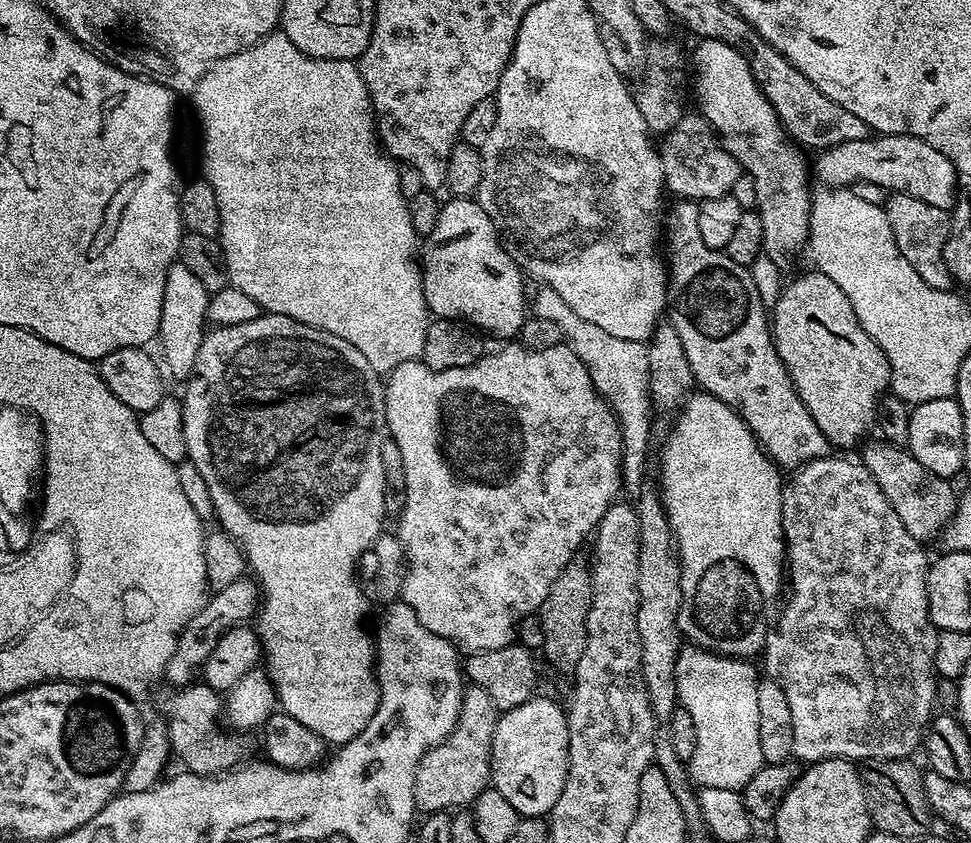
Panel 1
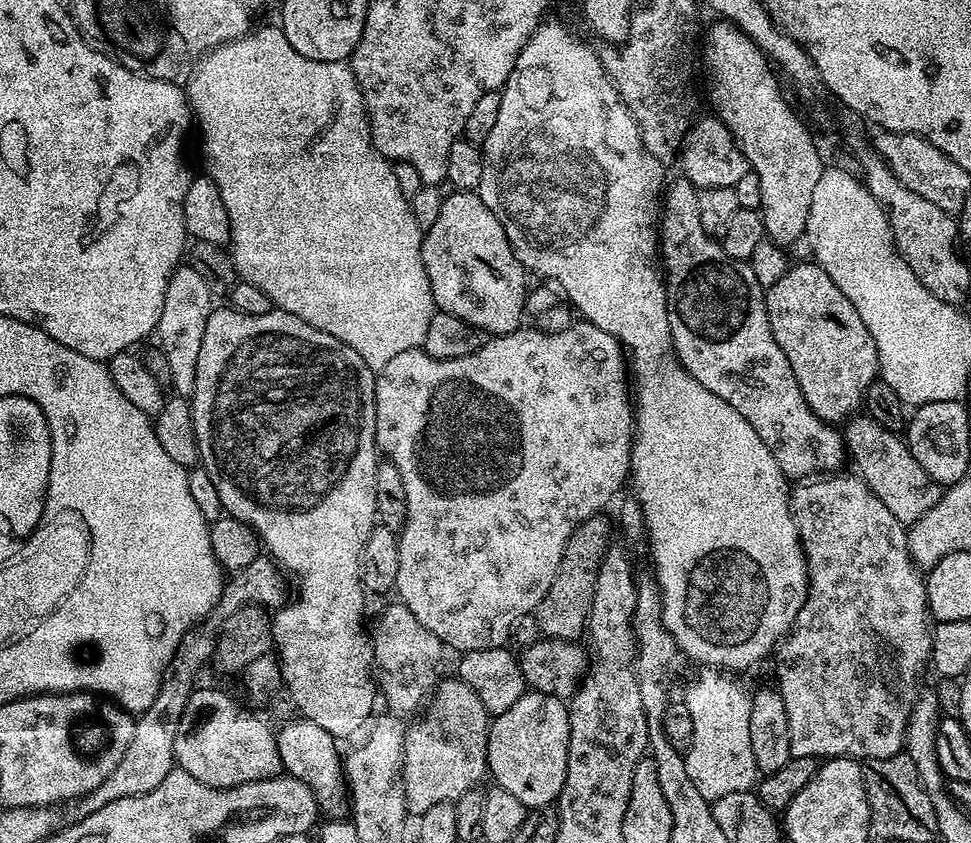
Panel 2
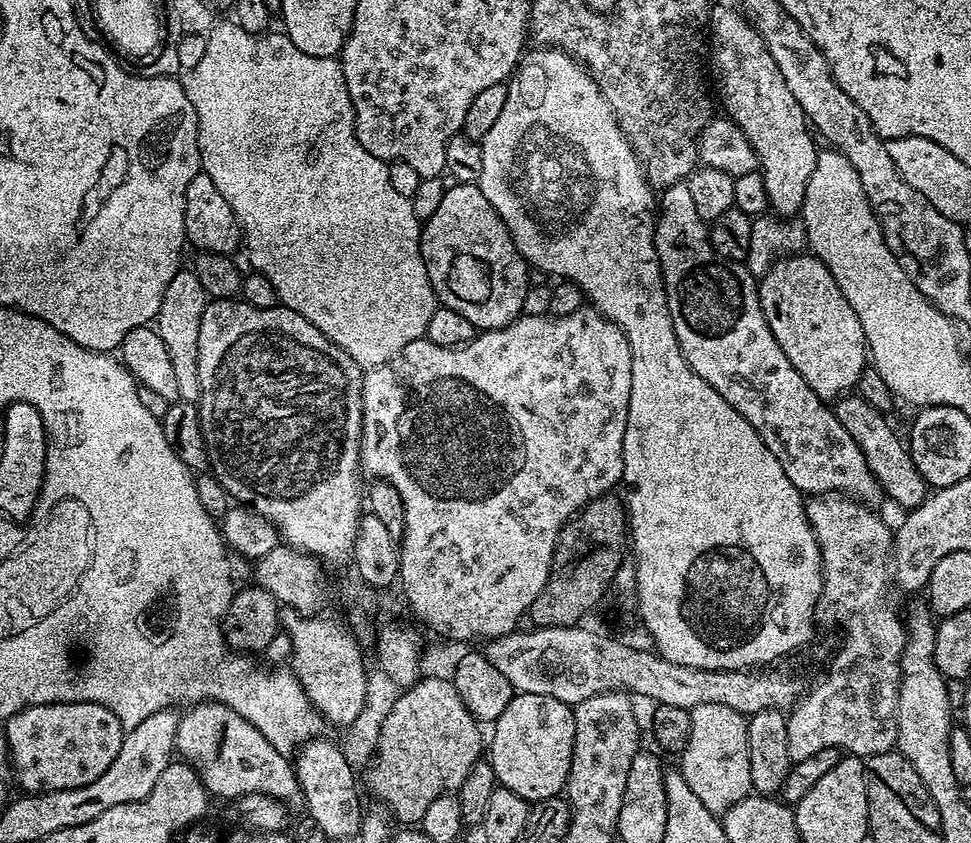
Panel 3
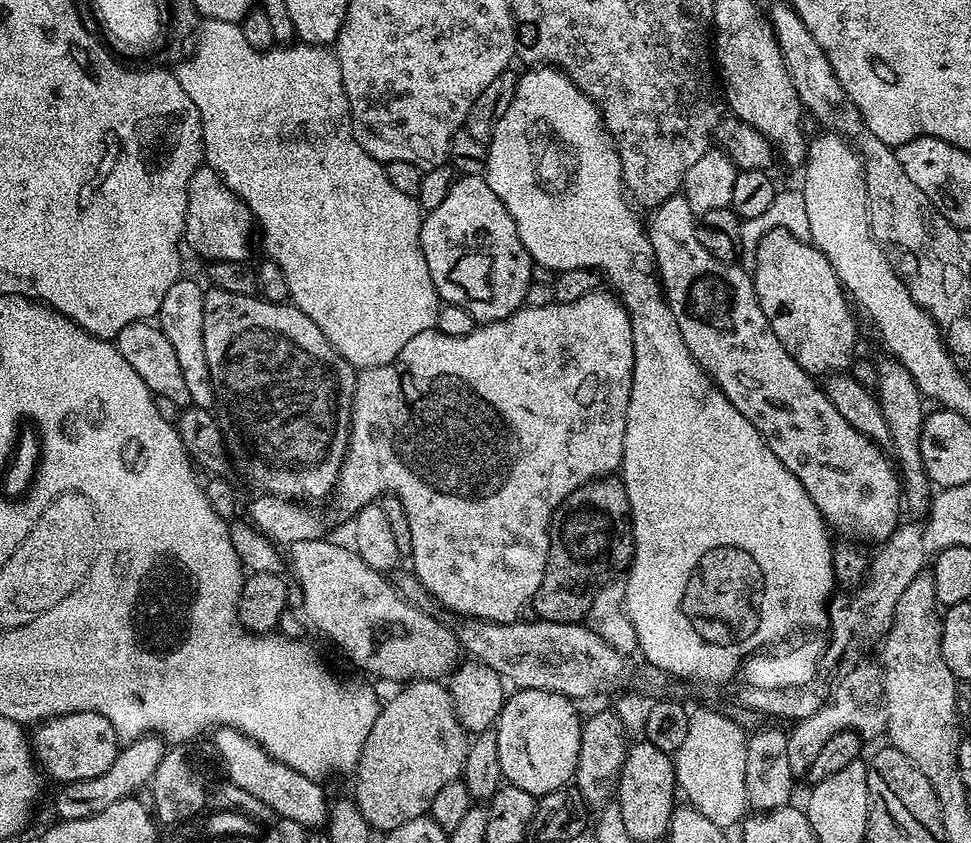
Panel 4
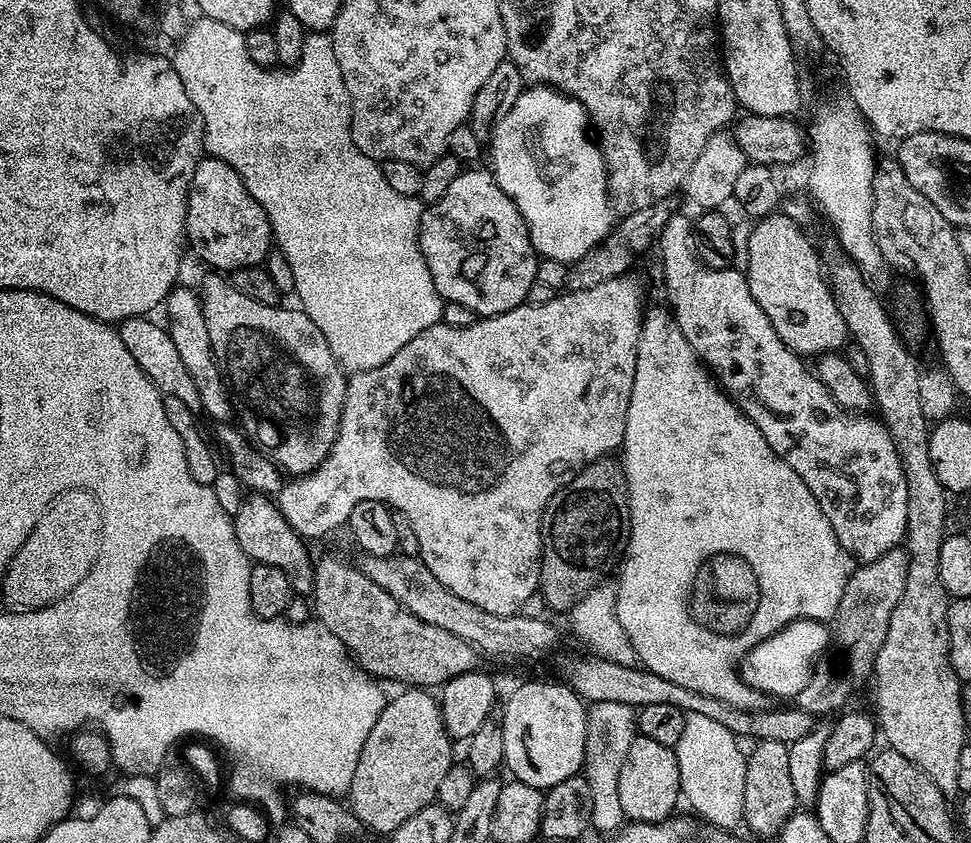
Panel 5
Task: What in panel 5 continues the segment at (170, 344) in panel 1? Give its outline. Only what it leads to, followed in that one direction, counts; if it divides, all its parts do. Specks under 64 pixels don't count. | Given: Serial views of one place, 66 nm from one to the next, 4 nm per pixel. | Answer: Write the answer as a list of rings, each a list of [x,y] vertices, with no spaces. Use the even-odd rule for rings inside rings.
[[[177,286],[165,298],[162,312],[168,315],[166,329],[170,338],[174,340],[175,349],[178,350],[187,373],[194,380],[195,389],[198,390],[201,399],[203,413],[207,413],[212,422],[227,421],[230,417],[228,415],[232,412],[232,404],[234,408],[234,400],[230,395],[225,373],[216,359],[216,353],[212,351],[210,346],[210,330],[206,330],[206,318],[202,314],[199,295],[193,289],[191,292],[188,288]]]

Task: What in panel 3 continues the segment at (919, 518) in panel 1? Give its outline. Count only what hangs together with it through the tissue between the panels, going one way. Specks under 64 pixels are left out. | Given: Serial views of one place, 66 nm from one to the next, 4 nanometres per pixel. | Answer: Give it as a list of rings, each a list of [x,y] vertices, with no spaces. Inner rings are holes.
[[[845,394],[839,397],[835,401],[834,411],[838,422],[842,422],[842,426],[846,426],[846,434],[850,434],[850,438],[854,438],[854,442],[858,442],[858,446],[866,458],[866,466],[870,466],[879,491],[883,495],[885,492],[898,507],[904,508],[903,510],[918,507],[924,501],[924,497],[929,495],[930,485],[922,478],[922,474],[918,474],[907,443],[901,437],[899,440],[895,430],[888,425],[889,417],[857,394]]]

